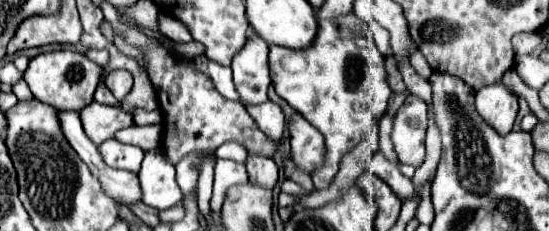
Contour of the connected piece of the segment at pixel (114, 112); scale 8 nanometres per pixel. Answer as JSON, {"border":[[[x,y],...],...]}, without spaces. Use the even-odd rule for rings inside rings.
{"border":[[[91,103],[81,111],[81,121],[87,137],[99,145],[105,139],[113,137],[119,129],[133,125],[133,115],[121,107],[109,107],[101,103]]]}

